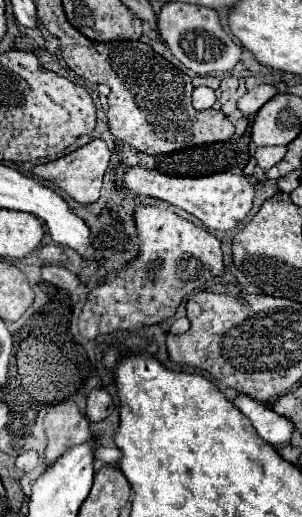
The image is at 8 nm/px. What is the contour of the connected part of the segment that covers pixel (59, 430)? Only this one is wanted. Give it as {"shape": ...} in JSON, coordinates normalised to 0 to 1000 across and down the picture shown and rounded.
{"shape":[[[232,772],[185,779],[159,795],[146,810],[146,826],[159,838],[159,868],[152,868],[159,899],[172,899],[225,865],[285,857],[305,845],[291,810]]]}

